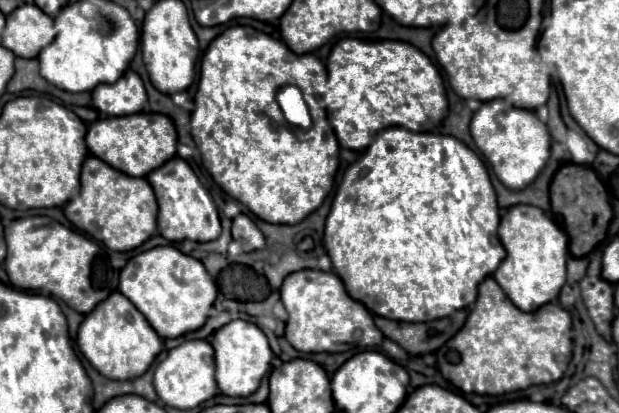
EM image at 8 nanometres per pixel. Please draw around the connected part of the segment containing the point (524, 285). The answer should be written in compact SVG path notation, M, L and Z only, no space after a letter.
M516 204L502 216L498 236L506 248L506 258L494 272L494 280L502 286L508 298L524 312L532 312L546 302L558 298L566 282L568 236L560 230L538 206Z

